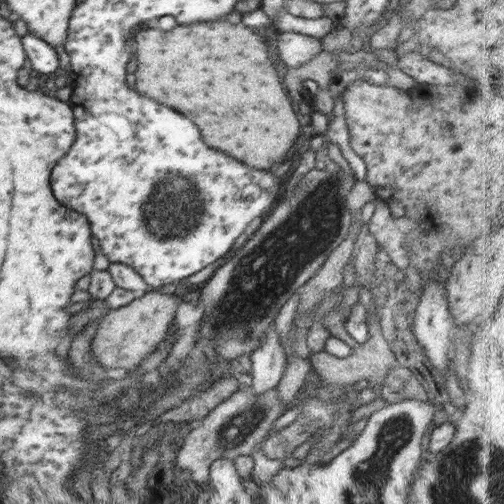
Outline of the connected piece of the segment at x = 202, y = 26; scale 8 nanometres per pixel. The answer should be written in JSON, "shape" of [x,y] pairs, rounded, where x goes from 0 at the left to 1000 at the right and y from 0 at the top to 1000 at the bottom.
{"shape":[[[452,40],[349,52],[337,63],[282,60],[270,71],[270,183],[290,194],[310,194],[310,202],[341,210],[349,222],[381,234],[413,290],[476,313],[476,321],[506,337],[536,335],[540,325],[560,321],[563,306],[583,294],[595,244],[556,167],[548,135],[532,119],[528,87],[516,75],[516,67],[484,48],[456,48]]]}

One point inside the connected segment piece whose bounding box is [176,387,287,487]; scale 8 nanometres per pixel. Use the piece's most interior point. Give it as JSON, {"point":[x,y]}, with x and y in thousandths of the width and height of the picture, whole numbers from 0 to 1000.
{"point":[464,847]}

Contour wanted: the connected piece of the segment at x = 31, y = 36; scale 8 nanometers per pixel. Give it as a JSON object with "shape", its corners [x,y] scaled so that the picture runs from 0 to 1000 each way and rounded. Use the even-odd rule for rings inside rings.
{"shape":[[[54,65],[42,77],[54,119],[67,143],[97,151],[117,133],[115,107],[107,91],[67,65]]]}

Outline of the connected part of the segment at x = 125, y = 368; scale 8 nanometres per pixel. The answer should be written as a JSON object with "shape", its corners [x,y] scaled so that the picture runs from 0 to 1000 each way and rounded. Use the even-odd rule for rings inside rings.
{"shape":[[[313,573],[284,579],[250,607],[214,615],[210,627],[198,635],[183,675],[185,708],[230,744],[272,734],[315,681],[329,673],[359,599],[351,585],[323,583]]]}

